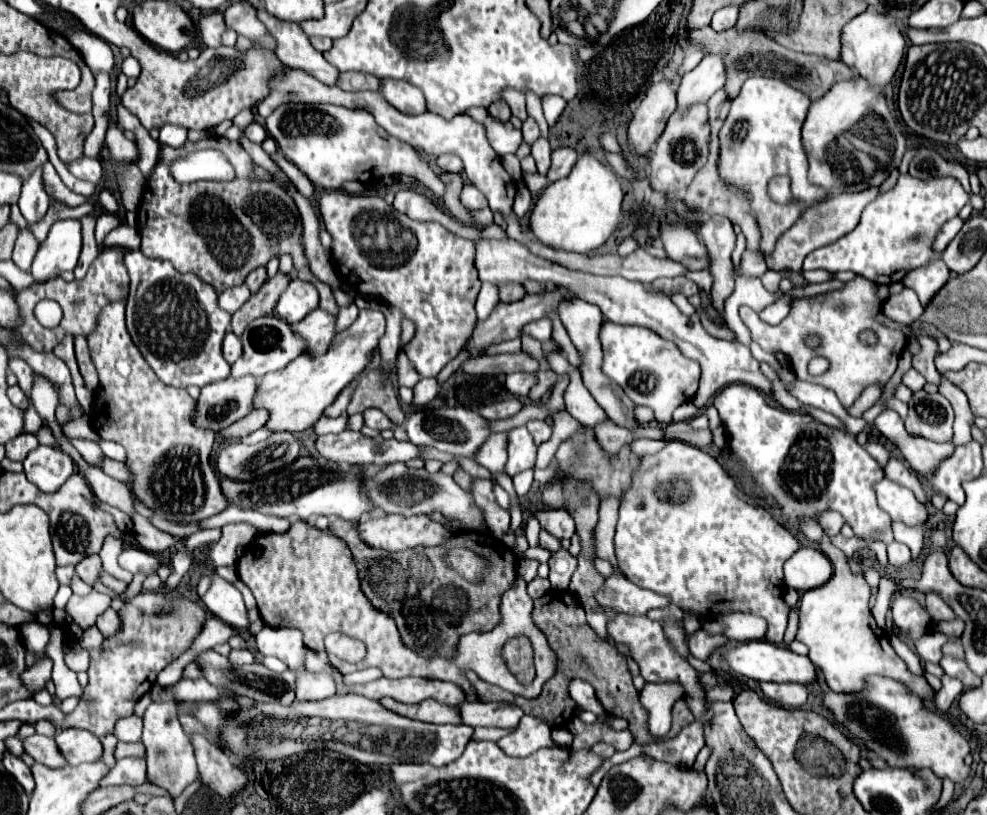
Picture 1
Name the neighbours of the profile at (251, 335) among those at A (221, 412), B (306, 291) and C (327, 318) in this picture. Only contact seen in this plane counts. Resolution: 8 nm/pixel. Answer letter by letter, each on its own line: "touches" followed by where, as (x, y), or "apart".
A: touches (246, 374)
B: touches (282, 319)
C: touches (301, 337)

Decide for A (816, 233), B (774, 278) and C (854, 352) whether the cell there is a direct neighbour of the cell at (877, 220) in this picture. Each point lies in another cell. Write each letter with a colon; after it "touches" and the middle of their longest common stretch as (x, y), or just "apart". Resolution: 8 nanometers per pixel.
A: touches (841, 236)
B: apart
C: touches (866, 278)

